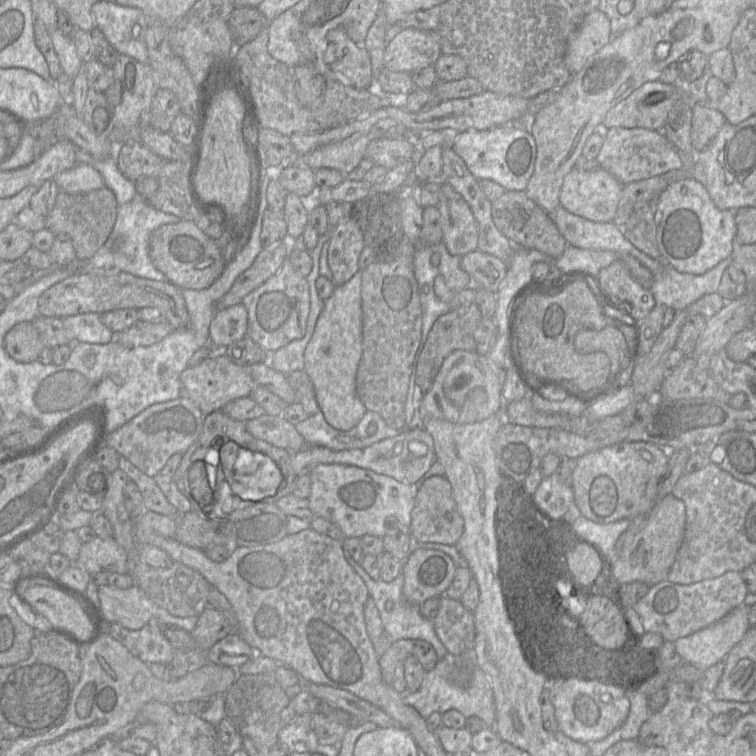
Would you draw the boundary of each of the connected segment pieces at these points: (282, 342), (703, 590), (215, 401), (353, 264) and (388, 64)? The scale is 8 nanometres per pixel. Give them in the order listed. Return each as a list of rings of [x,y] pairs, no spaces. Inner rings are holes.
[[[288,256],[279,270],[245,296],[242,303],[248,312],[247,337],[268,353],[304,337],[310,312],[309,285],[306,277],[294,269]]]
[[[728,571],[718,577],[692,584],[676,584],[663,580],[650,586],[647,594],[633,608],[640,616],[645,632],[660,633],[665,640],[674,642],[717,622],[742,605],[747,594],[741,573]]]
[[[217,348],[208,358],[194,367],[187,367],[180,375],[182,395],[191,400],[204,416],[213,411],[221,410],[226,404],[242,397],[249,397],[255,387],[255,382],[246,366],[232,362],[225,354],[225,348]]]
[[[343,218],[329,241],[327,254],[332,281],[336,286],[348,282],[359,272],[359,256],[364,247],[363,234],[358,225]]]
[[[407,28],[385,46],[384,68],[393,72],[412,73],[434,66],[441,55],[440,37],[437,34]]]

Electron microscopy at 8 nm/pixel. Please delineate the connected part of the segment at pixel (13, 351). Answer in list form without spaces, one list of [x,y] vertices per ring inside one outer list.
[[[32,322],[16,324],[4,337],[5,351],[19,363],[36,361],[45,347]]]

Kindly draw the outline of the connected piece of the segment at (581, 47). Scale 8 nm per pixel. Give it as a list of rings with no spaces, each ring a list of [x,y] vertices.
[[[596,9],[589,13],[569,37],[564,57],[565,65],[572,75],[579,72],[587,60],[612,39],[610,20]]]

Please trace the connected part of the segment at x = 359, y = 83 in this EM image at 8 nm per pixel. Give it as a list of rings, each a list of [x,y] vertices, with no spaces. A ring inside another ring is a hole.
[[[341,27],[329,31],[327,41],[325,63],[336,78],[355,89],[374,87],[371,59],[364,47],[358,47]]]

